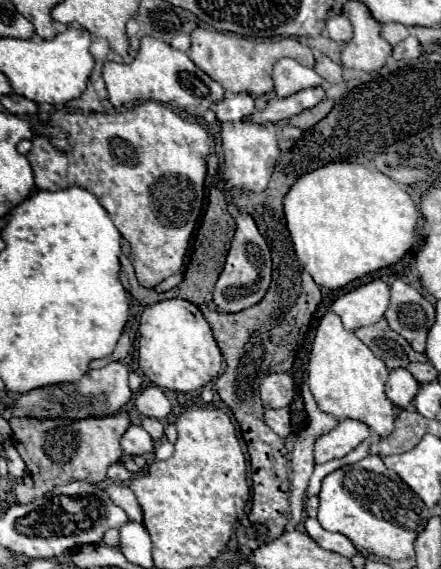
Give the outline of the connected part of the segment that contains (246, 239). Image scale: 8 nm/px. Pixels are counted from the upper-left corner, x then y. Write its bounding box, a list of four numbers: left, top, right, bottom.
[212,213,272,313]

